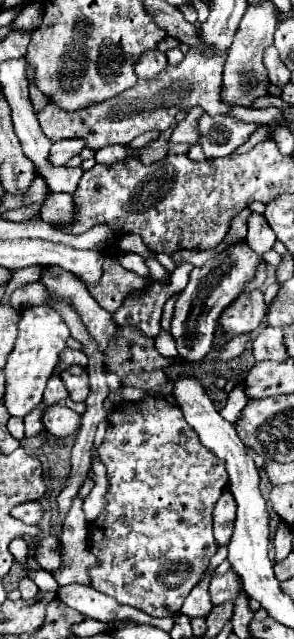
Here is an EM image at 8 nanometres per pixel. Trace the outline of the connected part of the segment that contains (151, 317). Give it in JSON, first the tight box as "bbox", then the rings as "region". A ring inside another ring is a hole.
{"bbox":[116,265,194,337],"region":[[[180,265],[171,273],[170,285],[158,287],[158,283],[150,285],[146,291],[132,293],[124,301],[124,305],[116,311],[116,325],[120,327],[136,327],[142,335],[156,337],[160,333],[160,315],[164,303],[184,289],[194,265]]]}

